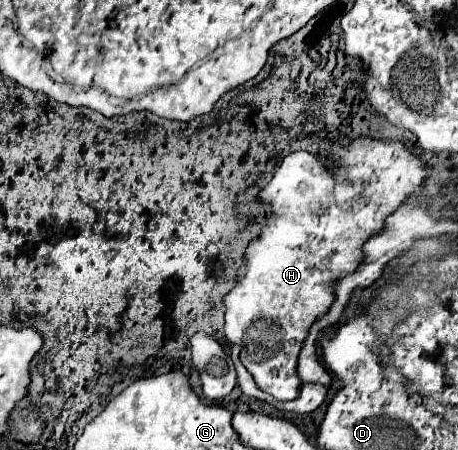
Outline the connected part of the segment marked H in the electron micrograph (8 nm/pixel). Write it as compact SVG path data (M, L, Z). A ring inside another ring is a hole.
M371 138L363 140L365 142L355 140L351 144L353 150L341 148L339 144L335 146L333 158L337 160L337 169L332 173L325 170L325 166L309 152L293 152L283 158L283 164L275 172L273 180L259 194L261 200L273 206L273 214L263 226L261 236L255 238L247 248L245 278L239 282L237 290L231 290L225 296L225 338L231 344L241 346L241 362L251 372L257 388L275 396L277 400L293 400L297 396L297 390L301 386L295 370L297 356L303 340L307 338L309 326L315 322L317 316L327 312L327 308L335 300L331 292L331 280L345 276L359 264L363 242L373 232L379 232L383 228L385 216L393 214L404 205L407 194L419 188L425 178L425 164L419 162L403 144L379 142Z

